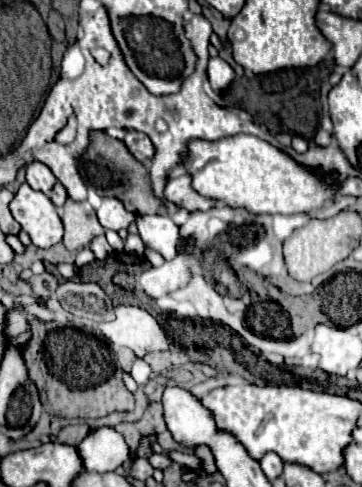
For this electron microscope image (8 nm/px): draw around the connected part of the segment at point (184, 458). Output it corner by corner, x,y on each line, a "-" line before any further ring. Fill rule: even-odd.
171,451
165,453
172,461
180,463
188,468
193,470
200,470
200,460
196,458
192,453
189,452
180,452
180,451

